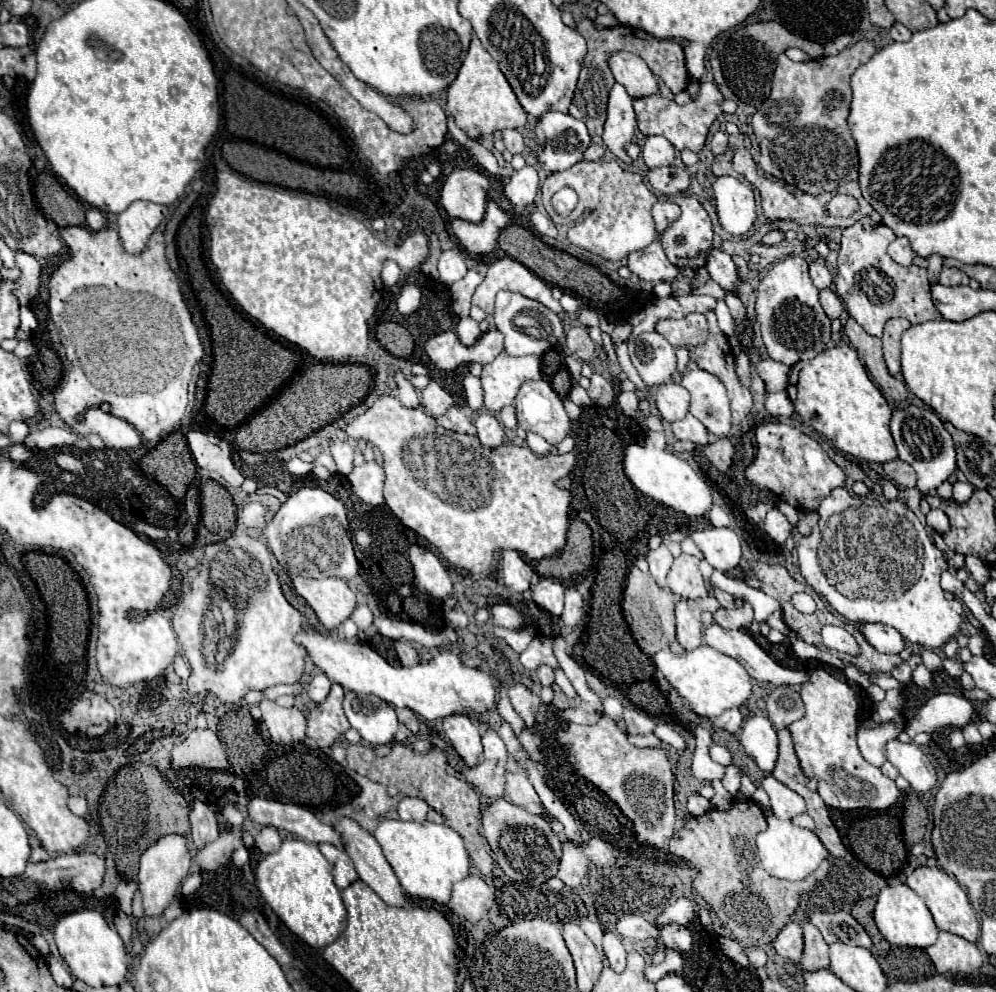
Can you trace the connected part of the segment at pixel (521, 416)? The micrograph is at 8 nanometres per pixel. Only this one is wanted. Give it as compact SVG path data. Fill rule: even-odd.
M546 379L526 381L516 395L514 407L518 425L542 435L550 445L558 445L572 431L562 399Z

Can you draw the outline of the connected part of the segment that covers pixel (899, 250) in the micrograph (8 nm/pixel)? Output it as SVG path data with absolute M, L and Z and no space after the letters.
M896 237L890 247L888 247L888 253L894 261L898 261L900 265L910 265L912 263L912 257L914 257L914 251L910 249L910 241L906 237Z

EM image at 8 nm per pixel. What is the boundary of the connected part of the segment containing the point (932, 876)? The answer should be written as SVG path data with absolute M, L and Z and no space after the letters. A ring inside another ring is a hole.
M918 867L918 869L914 869L908 875L906 883L908 883L910 889L914 889L926 901L930 913L934 915L934 921L936 921L938 929L948 931L948 933L956 933L956 935L960 935L960 937L976 943L976 939L980 935L976 913L974 913L974 909L972 909L972 905L968 901L966 891L958 885L958 881L952 875L944 873L938 867Z

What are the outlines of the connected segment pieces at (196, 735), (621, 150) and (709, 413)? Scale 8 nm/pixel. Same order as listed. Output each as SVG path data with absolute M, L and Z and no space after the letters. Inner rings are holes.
M194 729L180 745L172 749L172 767L226 769L228 761L222 743L212 729Z
M614 83L608 97L608 117L604 125L602 139L606 147L624 163L634 163L626 153L626 143L632 141L636 131L636 115L632 109L632 97L626 93L624 85Z
M690 369L682 375L680 385L690 393L690 413L716 437L730 433L730 401L722 381L704 371Z

